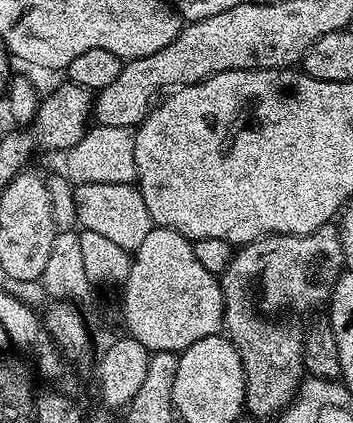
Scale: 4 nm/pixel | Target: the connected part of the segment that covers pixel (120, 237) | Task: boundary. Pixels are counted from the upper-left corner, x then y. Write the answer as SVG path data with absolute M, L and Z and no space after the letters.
M132 183L79 184L73 189L73 198L77 223L84 231L104 235L127 251L136 251L155 227L145 200Z

